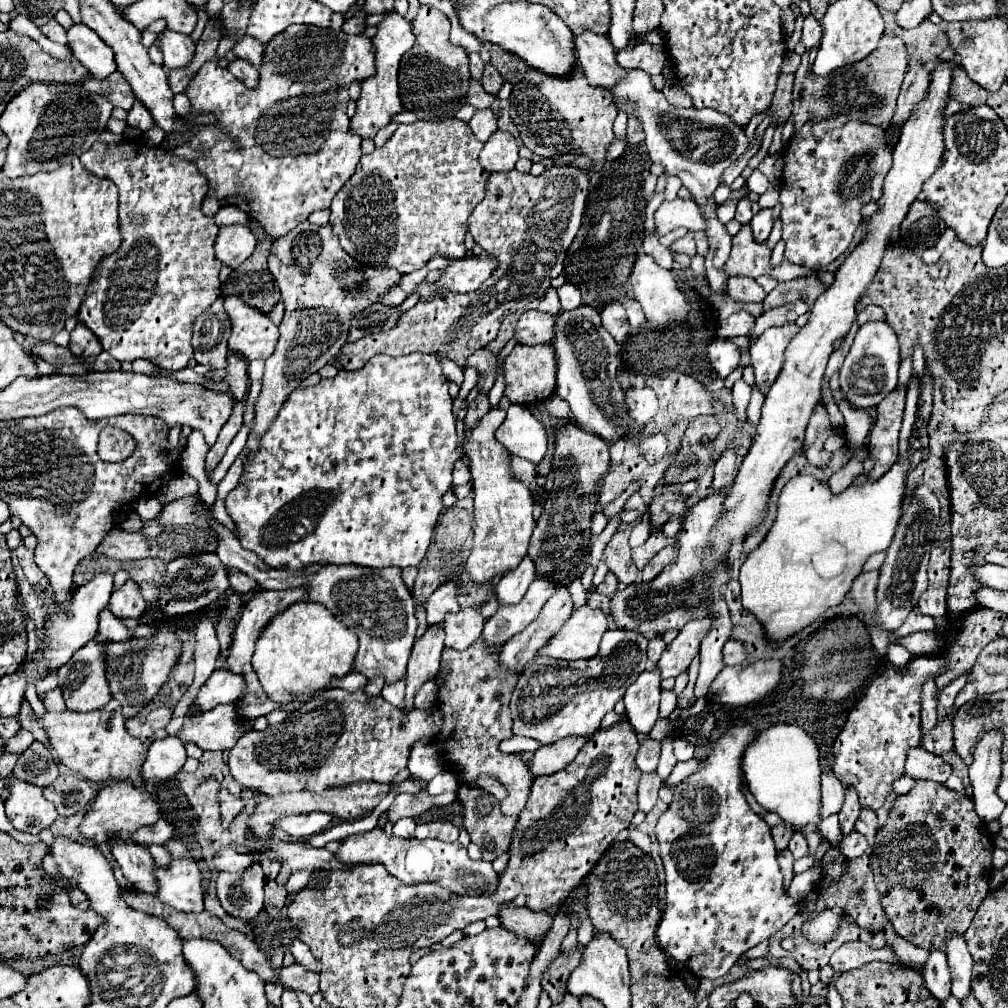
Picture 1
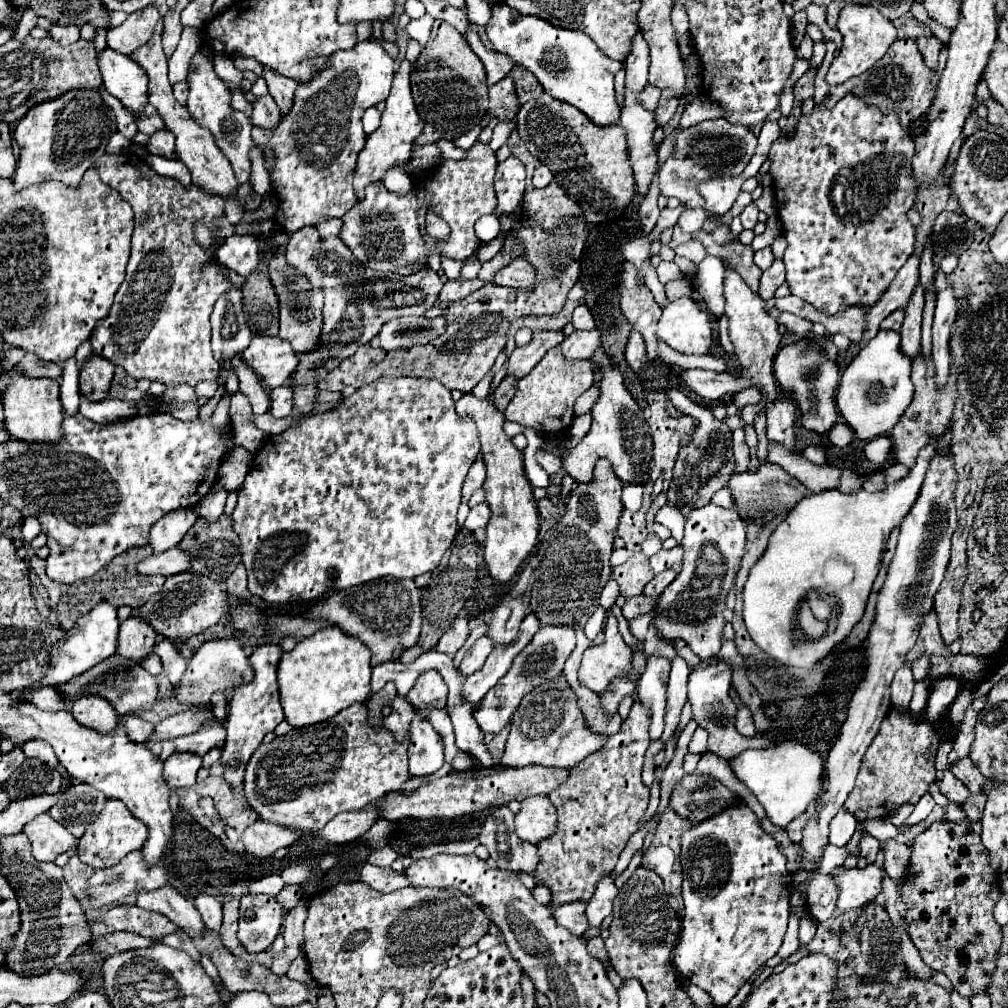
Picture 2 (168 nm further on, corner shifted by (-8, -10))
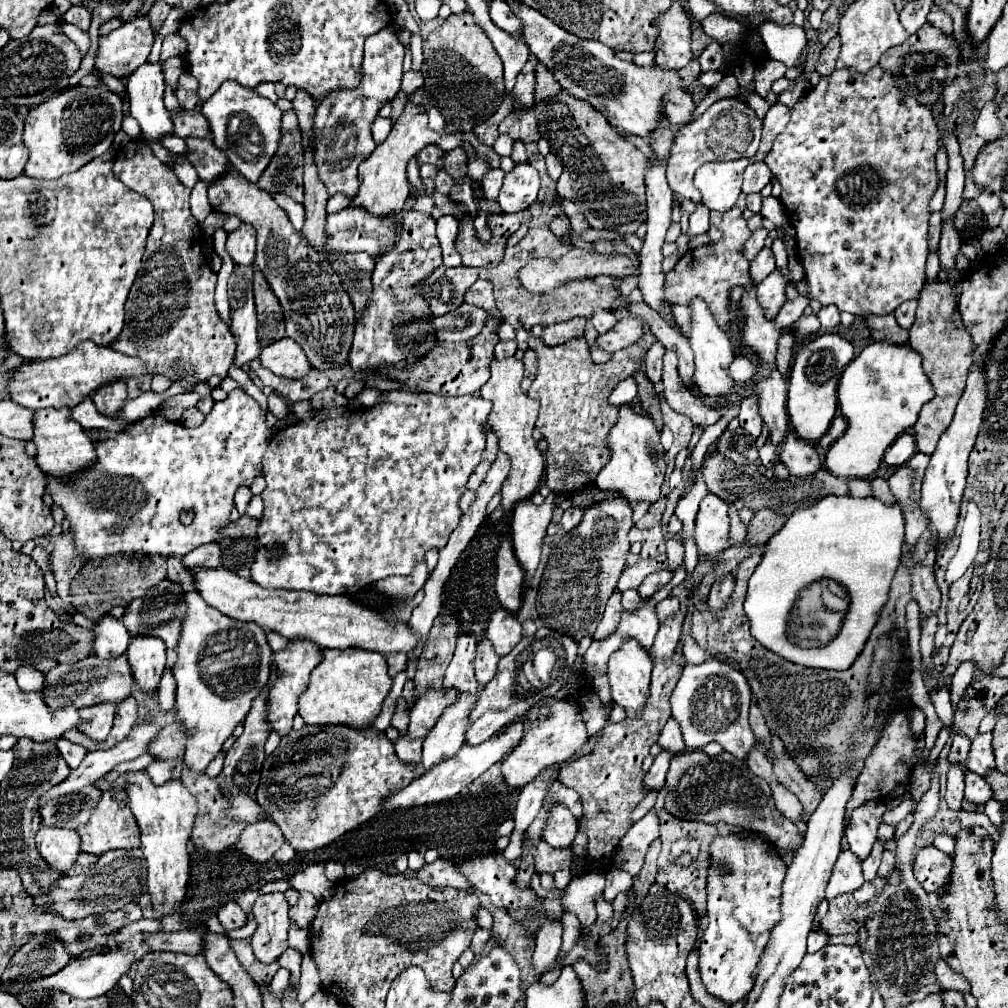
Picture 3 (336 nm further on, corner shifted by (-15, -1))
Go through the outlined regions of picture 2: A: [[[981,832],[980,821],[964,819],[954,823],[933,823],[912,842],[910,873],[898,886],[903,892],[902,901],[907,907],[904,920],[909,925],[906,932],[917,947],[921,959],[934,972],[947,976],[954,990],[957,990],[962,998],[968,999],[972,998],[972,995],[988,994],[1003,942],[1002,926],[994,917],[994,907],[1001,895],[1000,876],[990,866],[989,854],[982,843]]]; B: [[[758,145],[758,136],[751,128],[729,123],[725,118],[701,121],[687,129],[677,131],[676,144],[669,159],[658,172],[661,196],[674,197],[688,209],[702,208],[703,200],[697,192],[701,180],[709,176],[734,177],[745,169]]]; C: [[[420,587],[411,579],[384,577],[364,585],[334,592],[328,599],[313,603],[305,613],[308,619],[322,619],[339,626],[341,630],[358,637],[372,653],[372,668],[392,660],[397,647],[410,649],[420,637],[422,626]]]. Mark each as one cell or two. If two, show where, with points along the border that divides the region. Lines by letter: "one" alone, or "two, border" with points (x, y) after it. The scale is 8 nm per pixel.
A: one
B: one
C: one

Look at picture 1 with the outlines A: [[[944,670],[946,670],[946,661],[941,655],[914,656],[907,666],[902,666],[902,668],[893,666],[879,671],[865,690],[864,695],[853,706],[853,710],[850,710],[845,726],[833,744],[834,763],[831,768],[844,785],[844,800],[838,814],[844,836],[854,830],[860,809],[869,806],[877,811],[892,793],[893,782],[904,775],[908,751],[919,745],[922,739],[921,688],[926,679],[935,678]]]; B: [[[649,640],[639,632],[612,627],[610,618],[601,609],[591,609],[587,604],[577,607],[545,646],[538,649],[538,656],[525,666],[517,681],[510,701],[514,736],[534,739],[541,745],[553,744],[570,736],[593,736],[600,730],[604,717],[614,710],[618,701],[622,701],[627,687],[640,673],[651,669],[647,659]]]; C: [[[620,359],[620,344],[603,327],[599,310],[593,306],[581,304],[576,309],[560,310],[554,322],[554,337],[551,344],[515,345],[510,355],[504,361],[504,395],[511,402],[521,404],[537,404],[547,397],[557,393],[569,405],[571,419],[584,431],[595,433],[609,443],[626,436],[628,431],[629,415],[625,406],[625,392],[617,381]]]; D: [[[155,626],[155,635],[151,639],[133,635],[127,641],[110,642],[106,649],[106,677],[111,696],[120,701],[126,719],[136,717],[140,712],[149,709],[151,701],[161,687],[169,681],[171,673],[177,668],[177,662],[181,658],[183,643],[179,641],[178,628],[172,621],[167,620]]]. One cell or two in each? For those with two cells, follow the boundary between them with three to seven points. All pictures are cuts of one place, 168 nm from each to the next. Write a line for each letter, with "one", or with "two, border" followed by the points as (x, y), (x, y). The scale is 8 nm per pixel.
A: two, border (844, 786), (850, 785), (854, 789), (862, 806)
B: two, border (611, 626), (600, 639), (595, 654), (588, 658), (567, 660), (544, 655), (538, 656)
C: two, border (551, 344), (555, 361), (554, 391)
D: one

